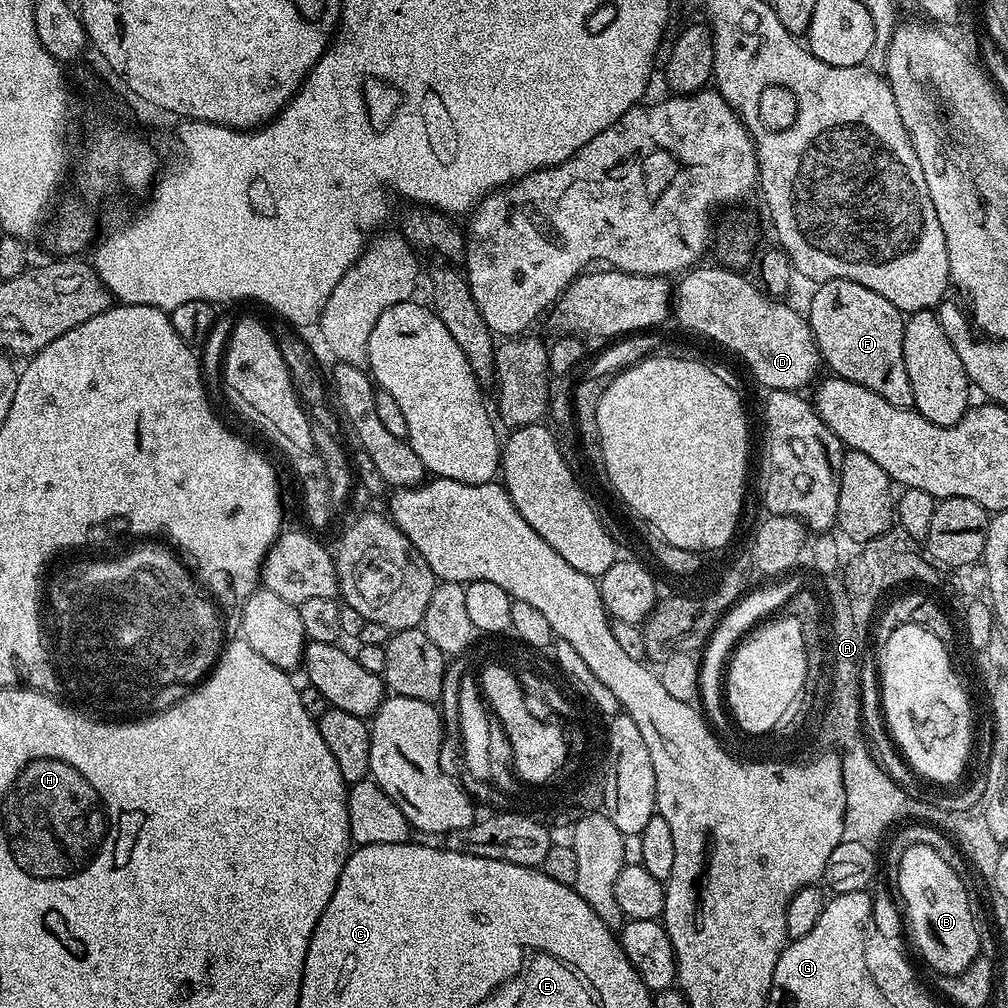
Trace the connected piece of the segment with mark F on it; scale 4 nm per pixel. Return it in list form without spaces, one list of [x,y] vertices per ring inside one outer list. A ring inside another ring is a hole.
[[[825,280],[817,288],[820,289],[808,304],[806,319],[827,371],[866,386],[866,390],[874,390],[874,394],[894,406],[912,408],[914,390],[910,386],[910,374],[906,374],[902,350],[905,313],[899,312],[894,302],[886,302],[882,294],[874,294],[874,290],[866,290],[858,282]]]

